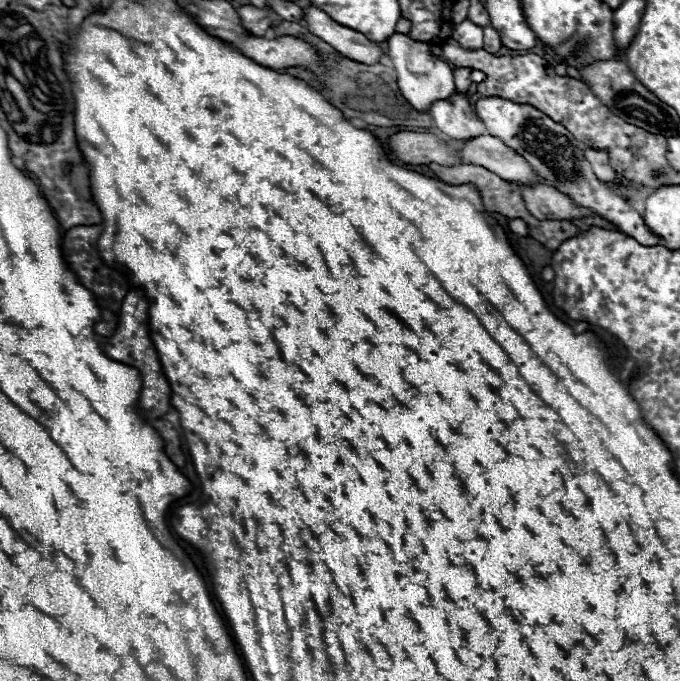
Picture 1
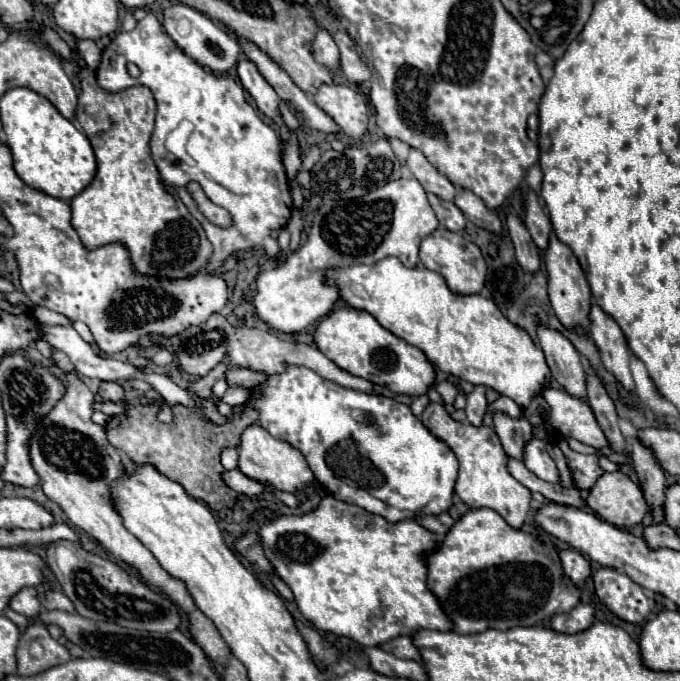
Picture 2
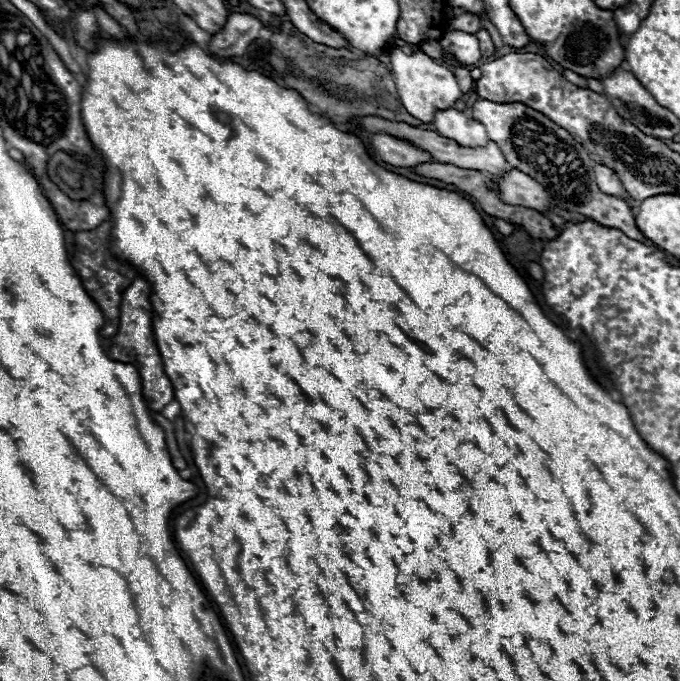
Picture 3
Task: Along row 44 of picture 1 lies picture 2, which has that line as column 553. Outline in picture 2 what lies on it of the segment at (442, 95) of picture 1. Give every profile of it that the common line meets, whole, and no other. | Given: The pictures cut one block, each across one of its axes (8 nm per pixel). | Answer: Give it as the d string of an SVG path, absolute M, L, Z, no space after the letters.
M544 388L542 398L548 404L546 424L554 428L558 434L576 438L582 444L594 448L606 448L606 436L600 430L592 408L588 404L580 404L580 400L568 396L568 392L558 388Z

